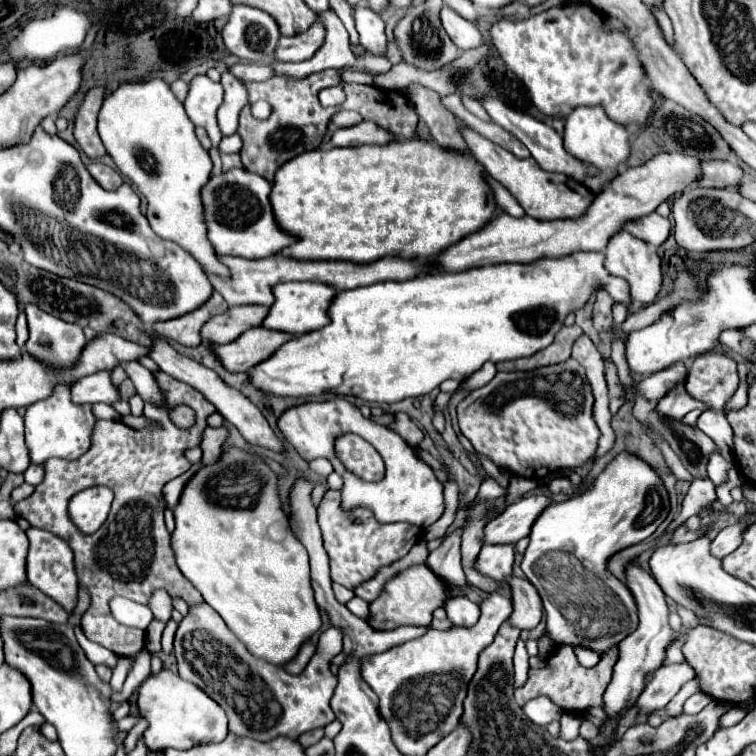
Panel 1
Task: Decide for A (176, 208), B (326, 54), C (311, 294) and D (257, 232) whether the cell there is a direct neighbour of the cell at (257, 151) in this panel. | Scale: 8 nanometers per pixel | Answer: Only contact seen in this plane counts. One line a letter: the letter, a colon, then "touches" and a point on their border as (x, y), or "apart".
A: apart
B: touches (306, 75)
C: apart
D: touches (258, 174)

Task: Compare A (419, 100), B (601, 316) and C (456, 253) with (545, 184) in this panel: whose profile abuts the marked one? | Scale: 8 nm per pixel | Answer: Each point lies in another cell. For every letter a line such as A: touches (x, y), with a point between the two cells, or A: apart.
A: touches (462, 137)
B: apart
C: touches (565, 218)

